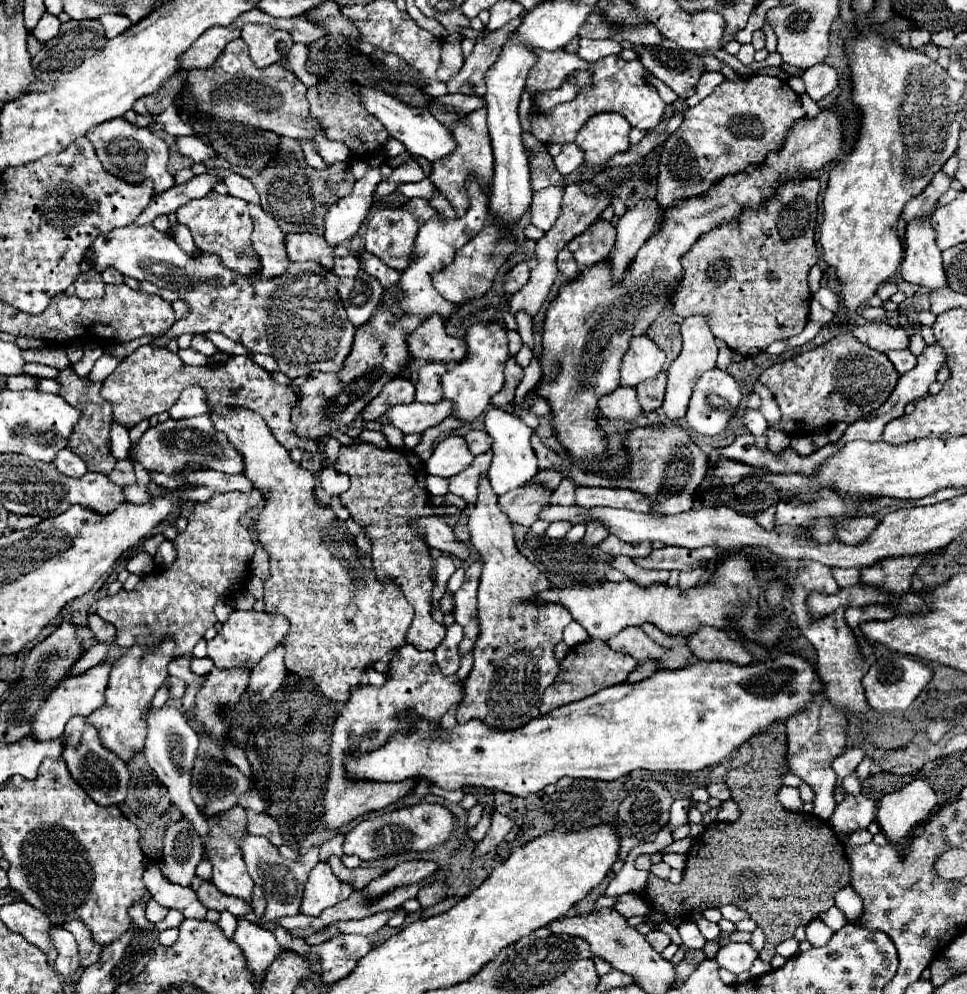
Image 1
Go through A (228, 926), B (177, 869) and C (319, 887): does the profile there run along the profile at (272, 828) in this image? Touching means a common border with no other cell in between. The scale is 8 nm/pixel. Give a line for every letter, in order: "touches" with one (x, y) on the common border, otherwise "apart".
A: apart
B: apart
C: apart

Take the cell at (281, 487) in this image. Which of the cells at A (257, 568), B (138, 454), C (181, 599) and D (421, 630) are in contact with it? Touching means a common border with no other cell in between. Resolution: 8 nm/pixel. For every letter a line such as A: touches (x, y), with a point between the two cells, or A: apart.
A: touches (268, 559)
B: touches (228, 441)
C: touches (261, 492)
D: touches (401, 592)

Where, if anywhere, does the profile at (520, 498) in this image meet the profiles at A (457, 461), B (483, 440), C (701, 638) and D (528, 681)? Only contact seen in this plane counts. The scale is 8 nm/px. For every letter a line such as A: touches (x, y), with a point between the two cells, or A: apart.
A: apart
B: apart
C: apart
D: touches (503, 511)

